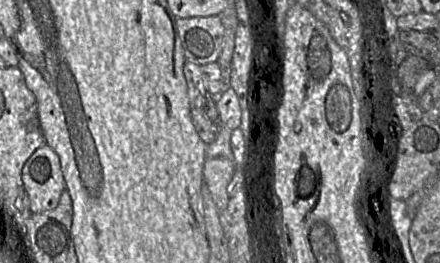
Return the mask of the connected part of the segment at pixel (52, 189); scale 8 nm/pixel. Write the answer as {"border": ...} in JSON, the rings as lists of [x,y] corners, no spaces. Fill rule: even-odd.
{"border":[[[47,144],[39,147],[25,162],[21,179],[33,214],[53,210],[65,190],[57,153]]]}

